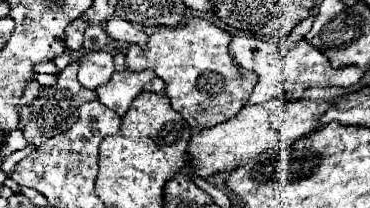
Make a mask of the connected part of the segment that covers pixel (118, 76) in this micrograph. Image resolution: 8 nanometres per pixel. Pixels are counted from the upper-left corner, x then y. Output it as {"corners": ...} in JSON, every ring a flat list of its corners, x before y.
{"corners":[[144,70,144,72,114,72,114,76,110,78,108,84,100,86,98,92,98,100,114,110,120,118,128,112,130,102,144,90,144,86,154,78,152,70]]}

